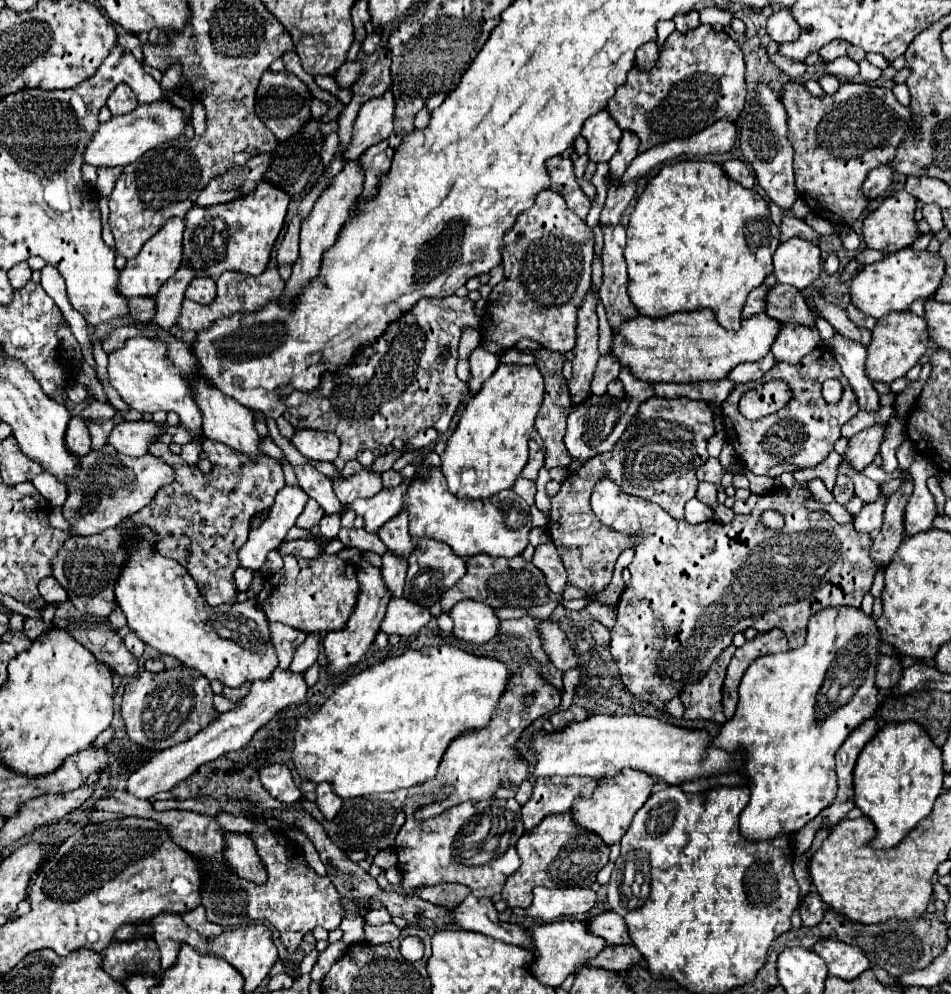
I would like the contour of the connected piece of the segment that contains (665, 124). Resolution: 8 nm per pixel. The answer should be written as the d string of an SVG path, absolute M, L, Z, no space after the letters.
M700 25L688 33L674 31L660 49L658 65L650 71L638 71L638 67L634 67L628 73L628 81L624 83L624 87L620 87L610 99L608 111L616 119L620 129L630 129L640 137L640 151L646 151L674 137L688 137L692 133L698 133L718 119L738 119L748 95L744 71L744 53L730 35L718 33L710 25Z

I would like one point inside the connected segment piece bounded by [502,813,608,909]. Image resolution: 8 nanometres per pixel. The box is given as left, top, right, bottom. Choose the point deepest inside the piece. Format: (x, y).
(557, 853)

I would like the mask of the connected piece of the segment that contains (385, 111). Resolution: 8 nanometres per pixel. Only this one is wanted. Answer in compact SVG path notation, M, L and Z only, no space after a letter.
M388 91L384 97L366 101L354 123L352 143L350 149L344 153L344 159L358 159L370 145L386 139L392 133L392 121L394 121L392 91Z

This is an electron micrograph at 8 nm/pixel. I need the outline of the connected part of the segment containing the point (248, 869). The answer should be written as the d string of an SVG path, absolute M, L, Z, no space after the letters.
M224 833L224 863L236 871L242 879L252 883L266 883L268 873L264 871L264 863L256 851L254 839L248 833Z

